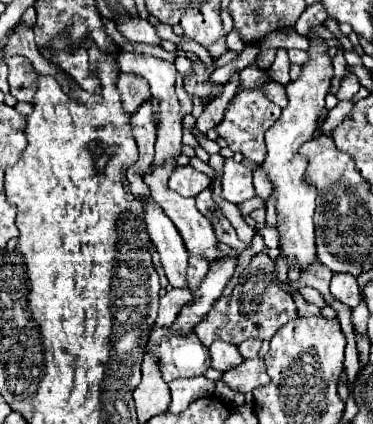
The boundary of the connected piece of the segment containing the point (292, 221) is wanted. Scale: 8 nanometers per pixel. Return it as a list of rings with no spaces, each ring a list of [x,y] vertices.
[[[310,36],[312,46],[310,62],[302,66],[302,76],[286,86],[288,94],[288,106],[282,110],[282,116],[278,122],[272,124],[272,128],[266,132],[266,158],[262,162],[262,168],[268,172],[268,178],[272,182],[272,194],[276,198],[276,216],[278,224],[276,230],[280,234],[280,250],[286,258],[288,268],[298,268],[300,272],[314,266],[318,262],[316,256],[316,236],[314,236],[314,210],[316,210],[316,190],[304,182],[304,172],[308,166],[308,160],[300,154],[300,146],[314,138],[314,132],[318,128],[318,114],[324,108],[324,98],[330,88],[332,80],[332,60],[326,56],[324,40],[318,36]]]

